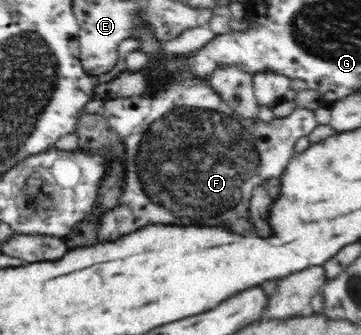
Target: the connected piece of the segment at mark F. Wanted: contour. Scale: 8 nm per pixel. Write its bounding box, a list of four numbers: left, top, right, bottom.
[98,72,318,243]

